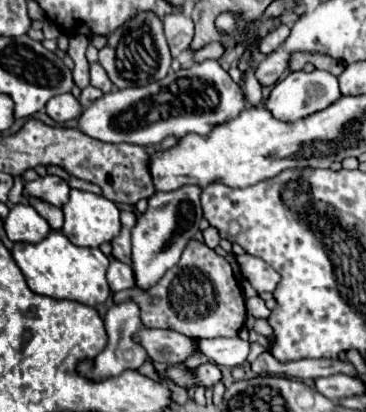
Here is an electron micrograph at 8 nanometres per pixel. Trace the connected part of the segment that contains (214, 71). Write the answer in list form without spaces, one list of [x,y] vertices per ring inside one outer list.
[[[213,59],[195,63],[189,69],[169,71],[165,79],[149,83],[147,87],[115,89],[79,117],[79,129],[93,139],[105,143],[133,143],[133,145],[159,145],[165,137],[197,133],[207,135],[215,125],[235,119],[247,107],[247,97],[239,83],[231,81],[227,71]]]

